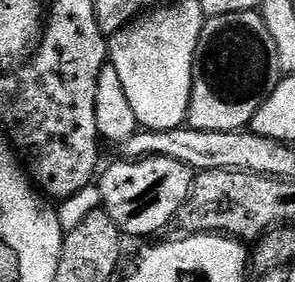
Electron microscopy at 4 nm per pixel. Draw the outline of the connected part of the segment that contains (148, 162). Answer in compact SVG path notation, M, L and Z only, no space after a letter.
M142 157L139 161L116 159L99 178L102 207L114 219L121 234L148 237L173 224L178 207L190 191L194 170L178 163L178 159Z

